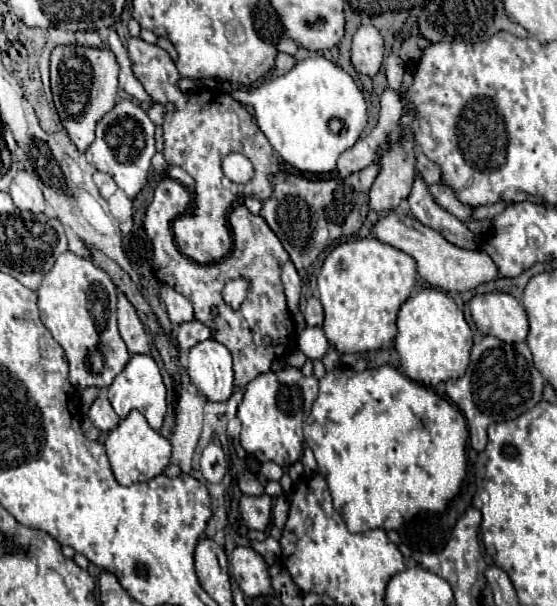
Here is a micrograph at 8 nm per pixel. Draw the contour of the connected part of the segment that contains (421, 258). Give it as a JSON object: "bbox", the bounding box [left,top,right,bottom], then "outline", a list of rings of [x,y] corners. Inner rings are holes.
{"bbox":[373,212,499,292],"outline":[[[391,212],[373,226],[373,234],[381,242],[409,254],[417,262],[419,276],[423,280],[427,280],[433,288],[441,288],[445,292],[467,292],[467,290],[477,288],[483,282],[491,282],[491,280],[499,278],[497,266],[493,264],[493,260],[487,252],[457,248],[455,244],[449,244],[439,232],[421,224],[413,216],[399,216],[399,214]]]}

